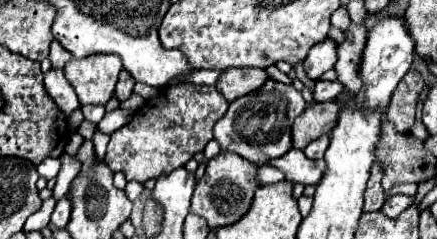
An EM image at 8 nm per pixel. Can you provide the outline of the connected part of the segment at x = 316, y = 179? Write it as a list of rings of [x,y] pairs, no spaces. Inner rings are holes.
[[[289,150],[285,158],[277,158],[277,162],[269,162],[275,168],[281,168],[289,182],[303,184],[303,186],[317,186],[325,174],[325,162],[323,160],[309,160],[305,158],[303,150]]]

